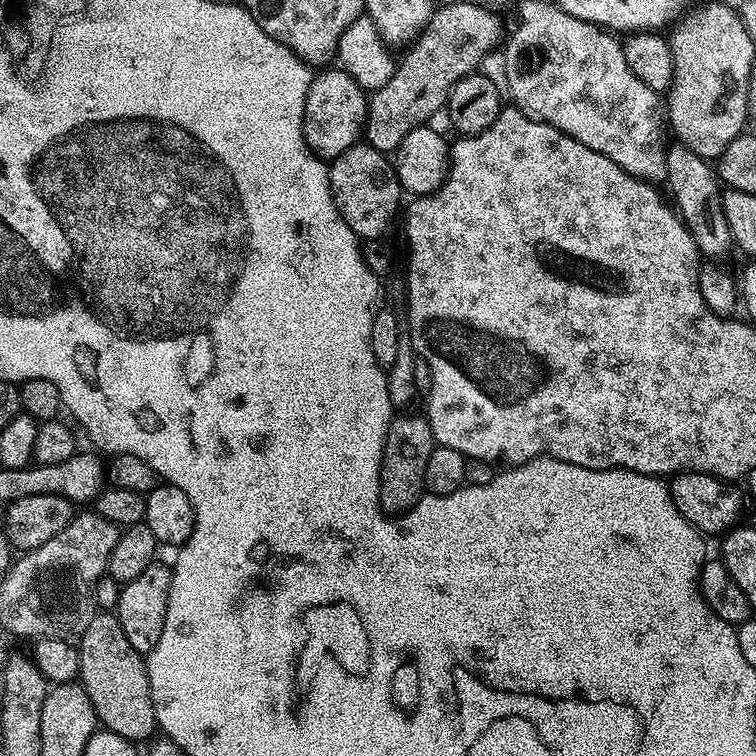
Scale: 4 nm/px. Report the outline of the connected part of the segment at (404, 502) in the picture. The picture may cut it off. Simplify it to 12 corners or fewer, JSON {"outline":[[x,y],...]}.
{"outline":[[393,415],[380,504],[406,512],[425,495],[437,442],[427,415]]}

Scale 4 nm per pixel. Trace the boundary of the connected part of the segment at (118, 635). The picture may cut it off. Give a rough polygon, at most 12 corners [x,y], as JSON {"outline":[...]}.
{"outline":[[112,612],[78,637],[78,682],[107,731],[151,741],[145,657]]}

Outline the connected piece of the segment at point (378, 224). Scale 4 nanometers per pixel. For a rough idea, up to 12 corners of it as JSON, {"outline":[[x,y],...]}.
{"outline":[[366,142],[328,164],[332,200],[361,241],[402,208],[396,165]]}

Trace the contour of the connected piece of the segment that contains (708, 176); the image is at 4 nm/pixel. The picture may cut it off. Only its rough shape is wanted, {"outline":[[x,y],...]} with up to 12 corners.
{"outline":[[679,142],[664,153],[666,185],[701,257],[733,247],[722,185]]}

